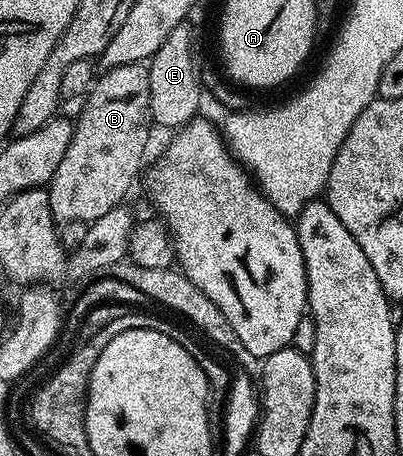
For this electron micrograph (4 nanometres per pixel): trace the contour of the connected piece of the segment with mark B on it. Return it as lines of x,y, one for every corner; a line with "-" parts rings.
146,64
113,67
98,74
91,86
91,92
82,102
83,110
79,118
74,118
73,139
69,143
69,151
65,151
65,159
57,166
53,179
49,182
47,194
49,207
56,222
82,221
90,223
109,215
111,209
120,208
143,165
143,156
147,153
147,140
151,137
153,122
149,103
149,69

